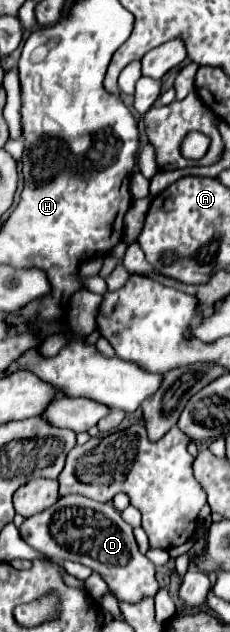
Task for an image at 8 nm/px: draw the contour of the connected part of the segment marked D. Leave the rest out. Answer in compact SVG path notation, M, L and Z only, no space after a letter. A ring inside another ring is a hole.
M78 494L64 496L54 506L44 510L44 514L26 518L18 530L22 540L40 554L54 560L80 562L98 572L110 592L122 602L140 602L144 596L156 596L160 590L154 564L140 554L132 526L124 524L120 512L112 504L94 502Z

